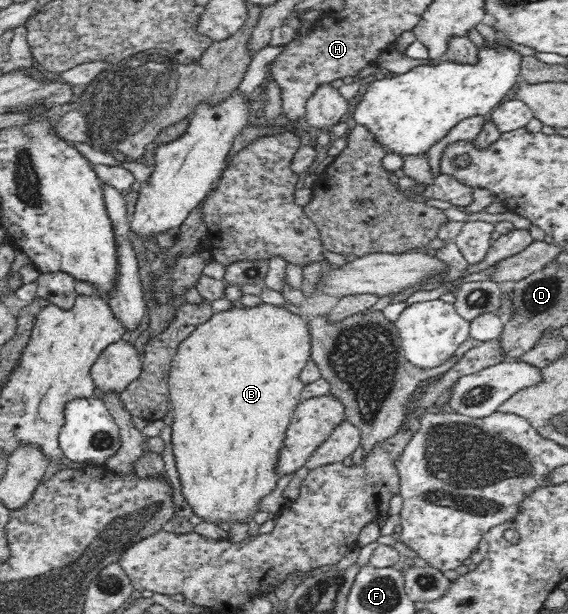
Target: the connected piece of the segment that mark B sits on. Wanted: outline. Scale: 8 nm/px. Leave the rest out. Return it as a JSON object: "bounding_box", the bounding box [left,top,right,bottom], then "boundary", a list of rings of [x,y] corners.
{"bounding_box":[168,303,311,525],"boundary":[[[262,303],[255,308],[233,307],[230,310],[215,312],[209,321],[197,326],[197,329],[179,344],[177,352],[171,360],[168,376],[169,401],[173,405],[171,448],[173,456],[175,456],[175,466],[179,472],[183,498],[191,506],[193,512],[199,518],[203,518],[205,522],[211,522],[211,524],[227,522],[231,525],[235,522],[251,522],[253,516],[262,509],[259,504],[261,498],[277,488],[280,478],[275,466],[279,460],[279,452],[283,448],[285,432],[287,432],[296,407],[302,403],[301,396],[305,384],[300,379],[300,372],[306,362],[310,360],[311,336],[307,329],[308,324],[310,322],[305,320],[301,314],[298,316],[287,309],[271,304]]]}

